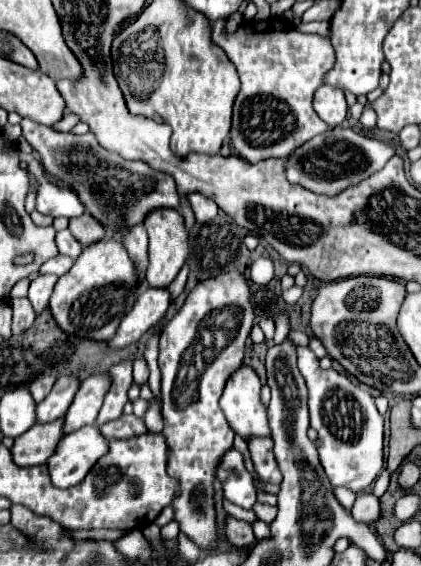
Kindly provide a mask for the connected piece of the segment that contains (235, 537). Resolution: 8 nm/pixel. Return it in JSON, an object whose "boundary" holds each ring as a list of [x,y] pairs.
{"boundary":[[[227,516],[225,518],[225,528],[223,528],[223,534],[225,534],[225,540],[235,546],[235,548],[249,548],[251,544],[255,544],[255,534],[251,530],[251,524],[249,522],[243,522],[243,520],[237,520],[237,518],[231,518]]]}

